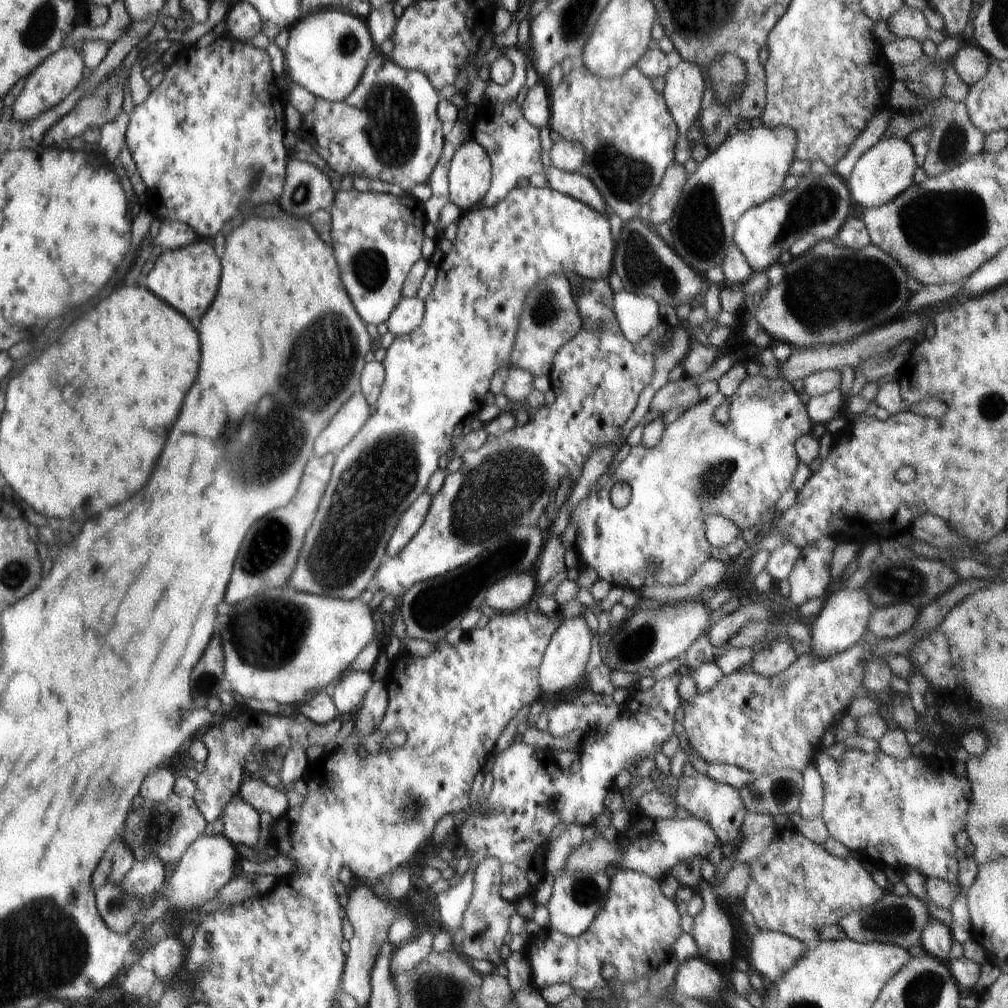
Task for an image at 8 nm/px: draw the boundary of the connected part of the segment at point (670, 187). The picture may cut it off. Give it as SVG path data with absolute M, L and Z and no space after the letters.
M674 162L666 168L656 192L649 202L651 212L647 223L652 227L668 222L679 204L687 173L682 164Z

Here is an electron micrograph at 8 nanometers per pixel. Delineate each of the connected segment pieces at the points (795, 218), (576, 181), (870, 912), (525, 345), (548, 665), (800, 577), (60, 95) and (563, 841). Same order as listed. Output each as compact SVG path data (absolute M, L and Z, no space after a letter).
M811 172L798 179L795 188L780 192L750 210L737 220L733 243L742 252L753 272L765 270L779 261L780 255L804 236L816 236L819 241L832 240L848 218L851 196L845 181L832 172L814 176Z
M551 165L545 174L550 188L572 196L590 208L594 208L602 216L607 216L607 204L595 184L592 184L592 181L585 175L585 171L566 172L566 170L560 170L560 168Z
M886 890L886 893L872 906L846 914L838 925L846 938L856 942L896 944L906 949L918 945L923 928L932 920L926 905L915 896L898 896L892 894L892 890Z
M565 276L542 278L524 300L518 318L518 332L510 355L511 365L528 370L533 376L548 376L556 352L560 350L577 332L582 322L572 288Z
M576 616L560 622L556 632L550 637L540 668L538 668L538 684L540 684L541 692L560 692L564 688L570 688L572 684L579 683L584 678L593 636L584 616Z
M824 538L800 549L800 556L790 572L790 600L802 607L809 600L824 597L830 584L830 561L839 542Z
M64 46L58 52L54 52L52 56L48 56L46 60L43 60L36 67L36 72L31 72L24 82L24 88L9 109L12 112L10 118L18 120L18 122L34 120L43 112L50 111L58 103L62 103L70 95L70 92L80 84L80 80L84 76L82 57L81 51L75 50L72 46Z
M569 824L564 832L561 832L558 838L550 841L547 846L547 858L545 868L553 874L554 877L560 876L566 868L566 860L572 854L572 851L583 843L583 826L579 824Z

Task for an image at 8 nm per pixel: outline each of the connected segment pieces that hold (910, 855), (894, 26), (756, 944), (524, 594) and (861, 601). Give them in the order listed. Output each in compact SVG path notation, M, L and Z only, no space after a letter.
M848 748L844 750L840 762L829 755L828 749L821 749L814 760L814 765L822 778L822 786L824 790L824 810L822 810L821 818L828 828L828 832L834 840L838 840L840 844L844 844L849 850L856 850L870 861L876 858L880 864L886 865L888 868L895 868L902 873L908 868L914 868L918 870L925 878L936 877L950 882L950 884L959 884L958 880L958 860L956 860L956 843L955 836L961 830L965 829L967 821L968 807L971 801L971 786L967 777L959 777L954 772L948 774L948 770L942 770L942 776L940 776L940 768L938 768L938 760L935 760L932 764L928 764L928 758L926 758L926 780L924 780L924 759L925 757L908 756L908 758L892 758L888 754L884 754L882 750L876 752L867 753L855 748Z
M906 4L898 12L894 12L887 22L890 32L894 32L899 39L914 38L919 43L928 39L930 25L924 12L914 10Z
M761 931L750 938L749 963L762 977L776 982L806 954L806 946L788 934Z
M533 572L512 575L500 579L488 588L486 605L498 613L514 612L528 607L538 588L539 583Z
M860 588L842 590L834 596L828 596L820 614L808 623L812 632L812 652L822 658L830 658L834 654L844 652L858 643L866 633L870 632L870 618L873 614L872 602L868 594Z

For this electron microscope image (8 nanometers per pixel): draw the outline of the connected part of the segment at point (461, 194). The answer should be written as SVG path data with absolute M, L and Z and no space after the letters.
M473 138L454 152L448 169L450 201L462 212L481 204L492 182L492 166L484 148Z

